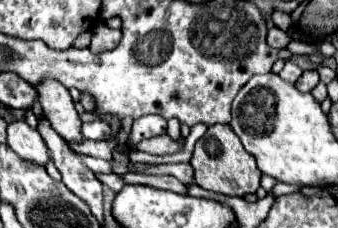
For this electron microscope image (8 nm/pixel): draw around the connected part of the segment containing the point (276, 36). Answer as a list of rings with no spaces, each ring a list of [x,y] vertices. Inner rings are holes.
[[[272,26],[270,30],[268,30],[268,40],[266,40],[272,48],[286,48],[286,44],[290,42],[290,36],[286,34],[286,32],[282,32],[280,28],[276,28],[276,26]]]

